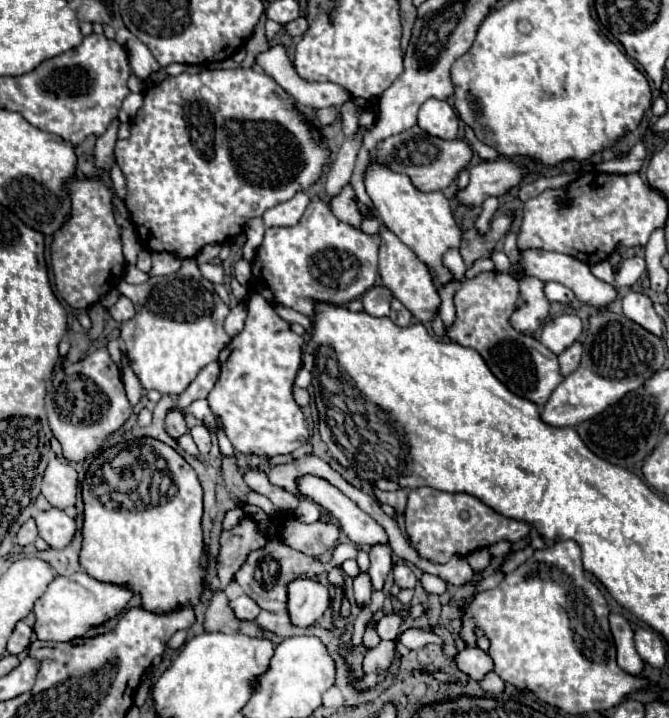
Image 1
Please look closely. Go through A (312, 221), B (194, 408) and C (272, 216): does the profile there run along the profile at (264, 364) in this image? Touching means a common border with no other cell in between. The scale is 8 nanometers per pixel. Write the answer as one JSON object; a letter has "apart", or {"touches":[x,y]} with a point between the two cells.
{"A":{"touches":[260,294]},"B":{"touches":[209,406]},"C":"apart"}

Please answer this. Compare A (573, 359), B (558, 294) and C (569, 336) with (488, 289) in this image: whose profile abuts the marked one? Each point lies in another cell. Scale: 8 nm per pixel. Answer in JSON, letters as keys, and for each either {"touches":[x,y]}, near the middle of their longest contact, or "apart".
{"A":{"touches":[560,366]},"B":"apart","C":{"touches":[545,346]}}

